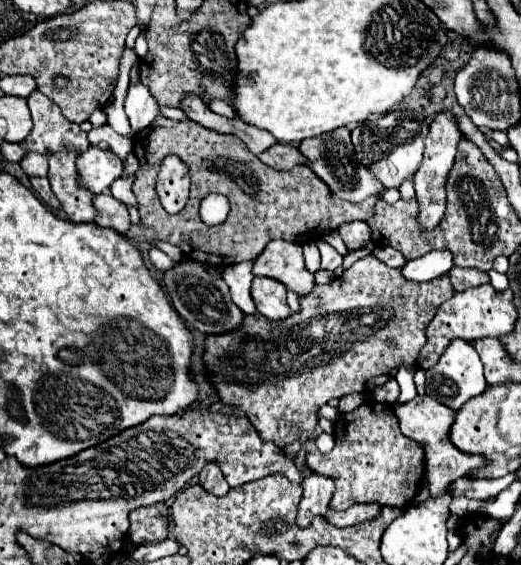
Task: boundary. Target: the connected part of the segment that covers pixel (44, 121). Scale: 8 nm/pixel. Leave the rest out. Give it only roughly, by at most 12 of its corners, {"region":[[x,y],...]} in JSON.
{"region":[[39,90],[27,103],[26,148],[50,162],[48,180],[72,222],[92,222],[94,196],[74,174],[90,146]]}

